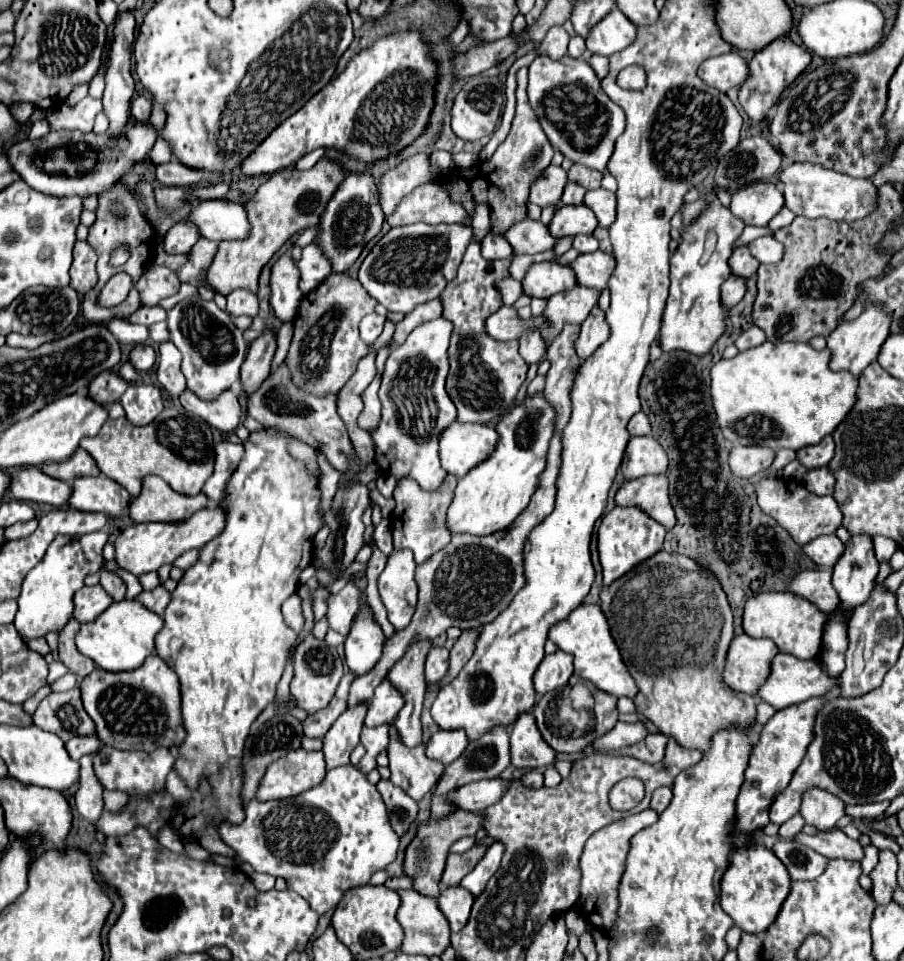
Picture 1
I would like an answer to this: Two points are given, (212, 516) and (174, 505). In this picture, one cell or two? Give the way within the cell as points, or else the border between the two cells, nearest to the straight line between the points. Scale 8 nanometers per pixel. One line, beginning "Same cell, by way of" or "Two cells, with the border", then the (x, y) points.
Two cells, with the border (135, 523), (180, 523), (183, 522), (185, 519), (191, 518), (195, 513), (198, 513), (200, 510), (205, 510), (209, 506), (210, 502)

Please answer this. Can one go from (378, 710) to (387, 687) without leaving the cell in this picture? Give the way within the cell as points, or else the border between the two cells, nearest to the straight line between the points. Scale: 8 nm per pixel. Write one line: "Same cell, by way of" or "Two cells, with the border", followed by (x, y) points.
Same cell, by way of (381, 702)

